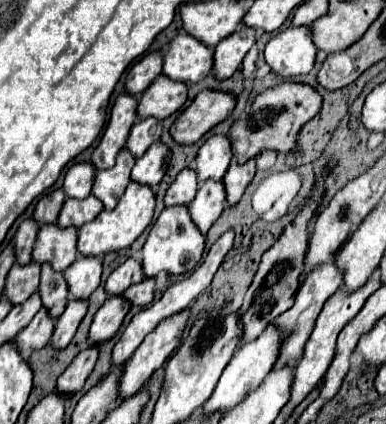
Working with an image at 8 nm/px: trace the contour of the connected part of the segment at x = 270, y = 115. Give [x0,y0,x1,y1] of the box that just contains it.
[227,81,321,163]

